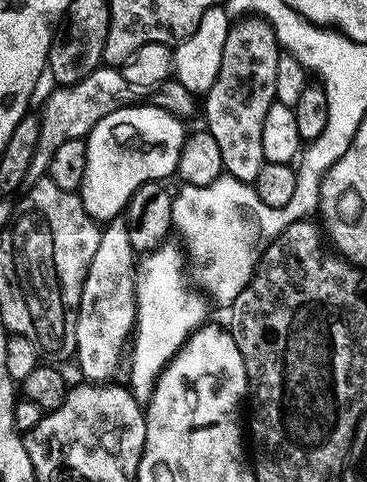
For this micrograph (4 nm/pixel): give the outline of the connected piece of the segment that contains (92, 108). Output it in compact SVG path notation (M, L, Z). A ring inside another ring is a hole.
M101 67L82 78L80 82L63 84L53 88L42 111L39 112L40 134L36 149L32 153L31 164L25 174L24 181L19 187L21 194L26 194L36 181L47 176L50 161L56 150L68 140L85 138L99 121L114 112L114 107L120 109L124 99L124 79L121 70L111 67Z

